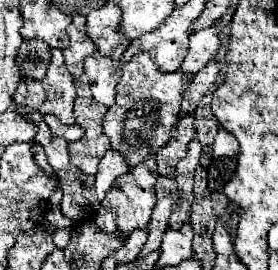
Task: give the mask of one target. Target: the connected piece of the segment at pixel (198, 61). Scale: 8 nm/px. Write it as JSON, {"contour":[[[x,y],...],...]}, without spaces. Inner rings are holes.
{"contour":[[[214,23],[212,27],[208,29],[202,29],[202,31],[196,31],[192,37],[190,37],[190,49],[188,49],[188,55],[182,63],[182,71],[200,71],[202,67],[206,67],[206,63],[216,55],[216,51],[220,49],[220,39],[218,39],[218,33],[220,33],[220,27],[218,23]]]}

